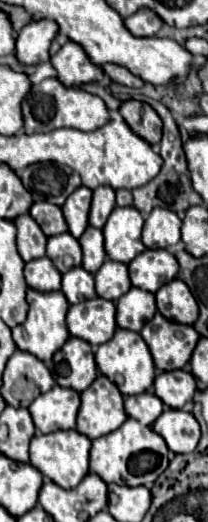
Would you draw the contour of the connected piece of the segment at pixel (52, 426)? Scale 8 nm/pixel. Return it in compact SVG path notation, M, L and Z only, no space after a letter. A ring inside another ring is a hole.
M54 385L50 391L34 399L28 411L40 433L52 433L60 429L74 429L78 407L80 395L76 391Z

